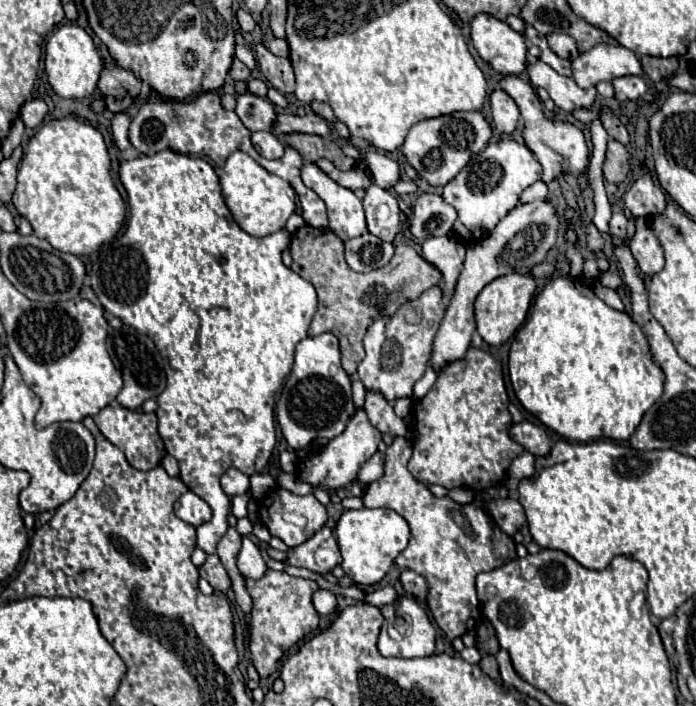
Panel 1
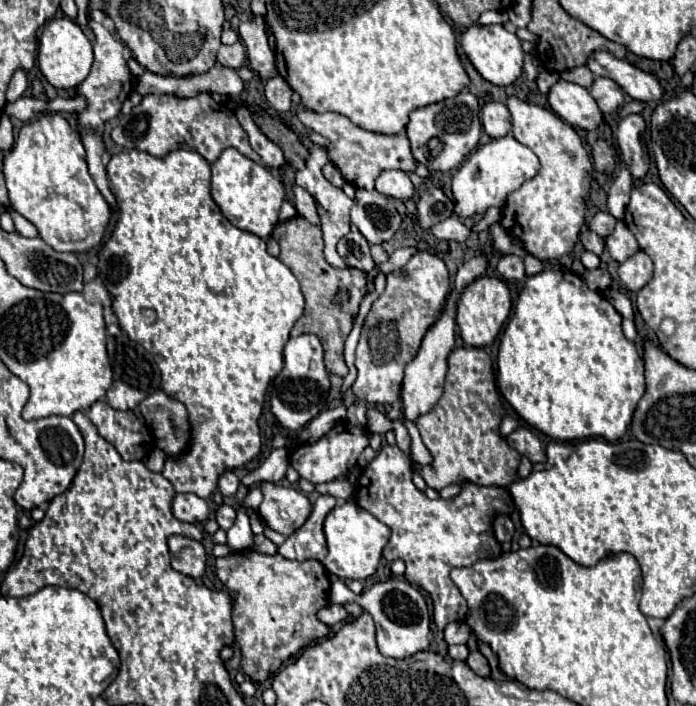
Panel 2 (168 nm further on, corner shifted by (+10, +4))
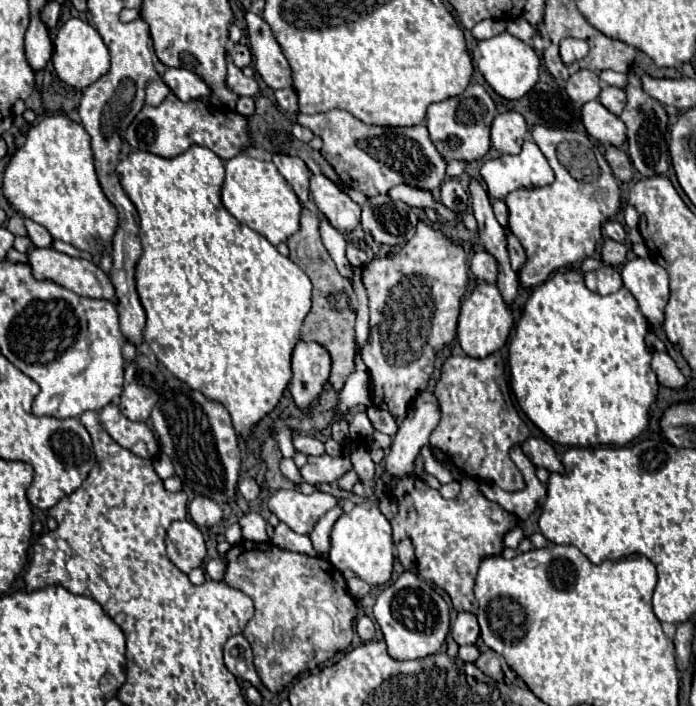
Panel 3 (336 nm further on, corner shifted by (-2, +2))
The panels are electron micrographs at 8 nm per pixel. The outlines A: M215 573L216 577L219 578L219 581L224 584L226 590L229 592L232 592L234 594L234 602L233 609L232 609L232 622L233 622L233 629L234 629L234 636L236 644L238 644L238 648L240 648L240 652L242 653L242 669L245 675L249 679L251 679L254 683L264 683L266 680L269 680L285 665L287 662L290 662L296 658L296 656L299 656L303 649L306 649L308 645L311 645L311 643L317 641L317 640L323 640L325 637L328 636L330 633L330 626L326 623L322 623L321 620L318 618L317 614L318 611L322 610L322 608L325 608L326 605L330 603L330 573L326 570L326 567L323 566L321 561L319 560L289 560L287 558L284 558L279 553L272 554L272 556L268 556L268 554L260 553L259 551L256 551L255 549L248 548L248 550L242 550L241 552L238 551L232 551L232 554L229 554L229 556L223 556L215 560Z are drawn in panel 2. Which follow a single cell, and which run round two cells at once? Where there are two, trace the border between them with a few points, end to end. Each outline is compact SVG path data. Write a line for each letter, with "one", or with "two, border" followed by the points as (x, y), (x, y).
A: one

